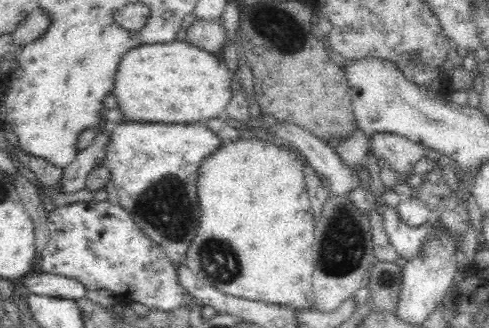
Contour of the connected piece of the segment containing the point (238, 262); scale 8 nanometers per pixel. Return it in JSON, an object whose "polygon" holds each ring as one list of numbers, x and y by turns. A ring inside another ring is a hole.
{"polygon":[[256,134,250,139,237,138,232,142,222,142,213,153,210,153,203,159,203,163,199,165,198,171,199,177,197,177,196,186,201,210,200,227,191,245,187,248,186,266,191,271,194,271,195,275,204,284,215,287,215,289,227,295,244,297,253,301,263,300,268,304,289,306,297,310,314,309,314,295,312,290,314,256,311,257,311,241,313,241,315,225,311,210,311,201,309,200,309,194,307,194,307,183,305,182,305,175,302,171,302,162,296,154,288,146,271,138]]}

